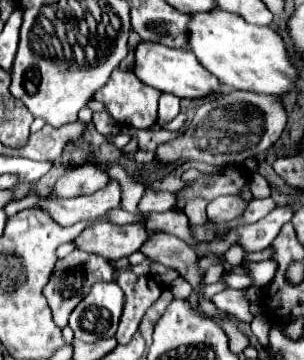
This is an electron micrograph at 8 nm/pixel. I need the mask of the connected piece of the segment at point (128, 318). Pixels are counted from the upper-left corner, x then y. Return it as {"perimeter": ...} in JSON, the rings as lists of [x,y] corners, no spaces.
{"perimeter":[[[130,269],[118,271],[116,283],[124,291],[124,311],[116,339],[118,343],[128,343],[134,331],[138,329],[146,309],[162,295],[164,287],[148,275],[134,275]]]}

